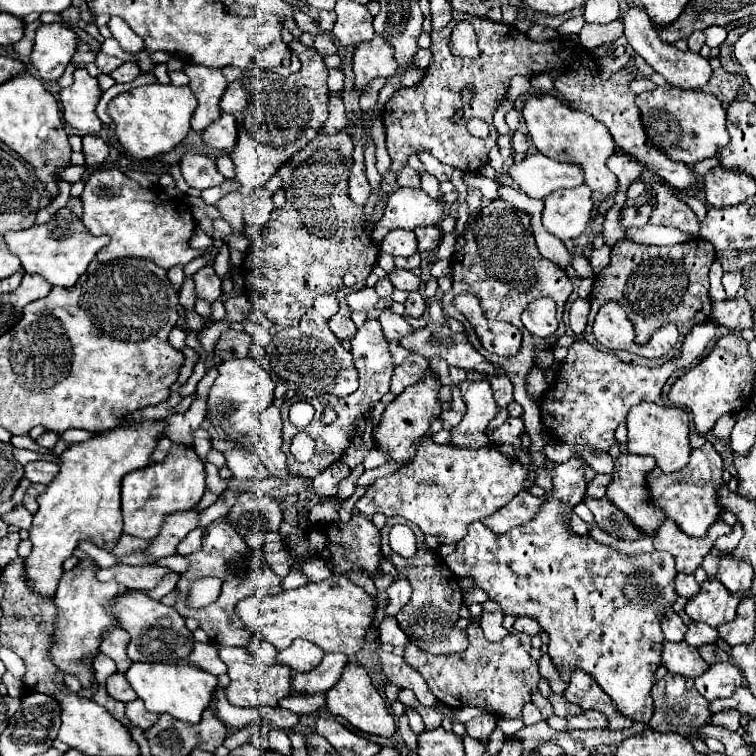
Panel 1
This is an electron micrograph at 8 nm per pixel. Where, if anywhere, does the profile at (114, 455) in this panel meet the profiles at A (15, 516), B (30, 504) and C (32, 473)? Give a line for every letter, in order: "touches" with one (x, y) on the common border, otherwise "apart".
A: touches (31, 522)
B: touches (37, 498)
C: touches (56, 475)

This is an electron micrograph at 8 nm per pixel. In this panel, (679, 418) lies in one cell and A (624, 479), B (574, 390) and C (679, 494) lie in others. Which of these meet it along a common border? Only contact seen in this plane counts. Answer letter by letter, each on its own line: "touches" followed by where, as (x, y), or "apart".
A: touches (644, 455)
B: touches (641, 402)
C: touches (675, 470)

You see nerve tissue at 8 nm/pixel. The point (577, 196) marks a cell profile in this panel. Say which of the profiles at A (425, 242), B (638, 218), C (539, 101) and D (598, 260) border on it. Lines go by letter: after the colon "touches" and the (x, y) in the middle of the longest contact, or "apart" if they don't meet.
A: apart
B: apart
C: touches (590, 190)
D: apart

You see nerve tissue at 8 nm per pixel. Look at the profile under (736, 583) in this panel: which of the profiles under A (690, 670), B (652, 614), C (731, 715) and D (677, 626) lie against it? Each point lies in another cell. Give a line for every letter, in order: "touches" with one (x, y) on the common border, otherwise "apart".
A: apart
B: apart
C: apart
D: apart

